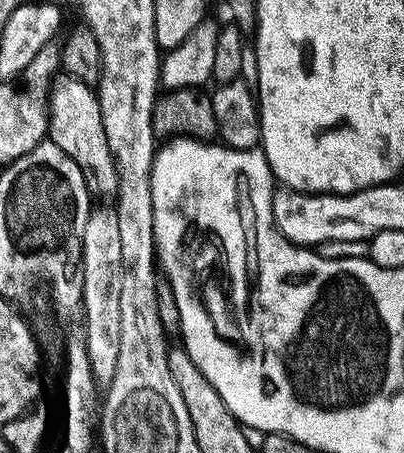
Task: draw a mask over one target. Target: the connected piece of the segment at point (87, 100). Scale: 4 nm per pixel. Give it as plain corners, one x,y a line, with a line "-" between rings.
62,76
54,84
49,96
48,140
54,141
83,171
90,194
94,198
112,198
117,192
117,164
107,143
107,131
103,131
101,104
97,101
94,86
85,85
79,79

